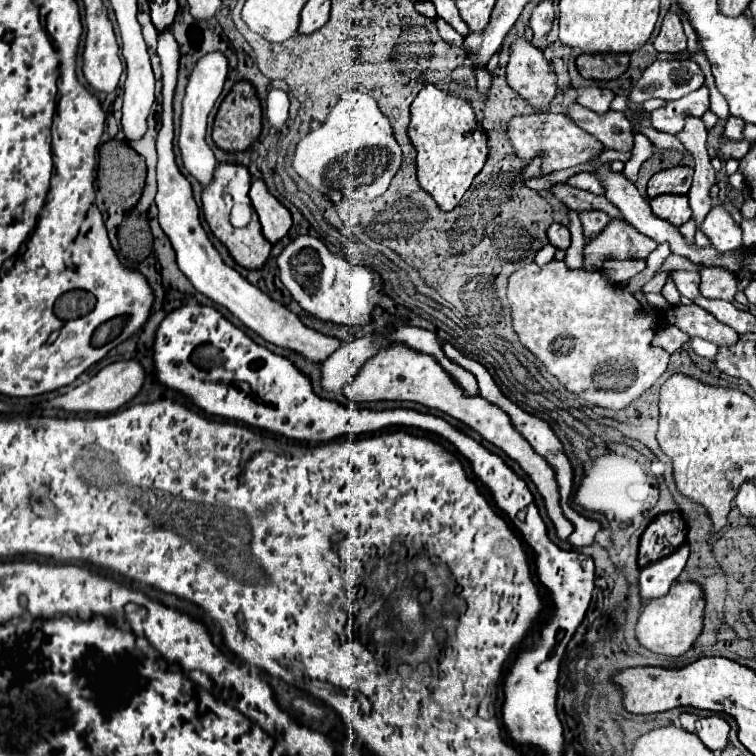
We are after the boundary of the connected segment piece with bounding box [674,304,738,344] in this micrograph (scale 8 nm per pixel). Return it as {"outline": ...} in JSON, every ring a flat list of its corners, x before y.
{"outline":[[678,304,674,308,674,314,676,314,678,328,682,328,690,336,698,336,714,344,720,344,720,342,732,344,738,340,738,334,730,326,718,322,710,312,706,312,696,304,688,304,688,306]]}

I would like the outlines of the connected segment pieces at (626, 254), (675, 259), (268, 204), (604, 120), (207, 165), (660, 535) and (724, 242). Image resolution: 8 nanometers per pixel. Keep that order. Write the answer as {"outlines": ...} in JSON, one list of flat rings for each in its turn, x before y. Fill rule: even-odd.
{"outlines":[[[624,220,610,222,604,234,586,244,582,270,596,272,610,258,646,260,656,246,658,244,652,242,650,238,644,238,644,234,636,234,636,230,632,230,632,226,628,226]],[[671,254,658,272,668,272,670,270,686,270,686,271,699,271,702,266,690,262,687,258]],[[254,180,248,192,252,206,260,218,260,226,262,226,262,234,270,244,280,242,290,226,292,226,292,218,290,212,268,192,266,184,262,180]],[[580,104,560,106,560,112,568,114,578,126,584,126,584,130,594,134,604,144,604,148,620,152,632,150,632,124,622,112,608,112,600,116,592,114,592,110,584,110]],[[212,52,206,54,192,70,188,86,186,86,186,96,182,100,182,118,180,118,180,136,178,136,178,148,180,148,180,156,182,156,182,164,184,168,190,172,190,176,194,176,202,186,208,186,212,182,214,170,216,170,216,160,212,150,206,144,206,122,208,122,208,114,216,102,216,98,222,92,224,80,228,74,228,60,224,60,224,54,220,52]],[[680,512,660,514,650,522,650,526,640,536,638,566,644,568,650,562,656,562,674,550,678,550,686,540,686,524]],[[722,204,714,206,708,212,708,216,704,218,704,222,700,224,700,230,710,238,712,246,718,252,736,250,736,248,742,246,742,230,734,222,732,214]]]}

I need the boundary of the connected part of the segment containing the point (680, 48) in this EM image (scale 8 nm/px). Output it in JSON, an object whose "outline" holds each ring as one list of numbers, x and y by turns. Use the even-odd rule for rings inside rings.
{"outline":[[676,12,666,14,660,34,654,40,654,48,658,52,670,52,670,54,678,54,686,50,686,34,682,30,682,22]]}

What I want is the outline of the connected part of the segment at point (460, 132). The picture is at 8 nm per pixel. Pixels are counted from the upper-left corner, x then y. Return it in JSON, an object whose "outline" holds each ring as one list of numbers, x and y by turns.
{"outline":[[428,84,412,102,408,136,418,152,416,178,420,188,436,200,440,210,448,212,456,208,464,192,470,188,474,176,482,170,488,156,486,134,482,130,476,130,472,106,462,98,450,96]]}

